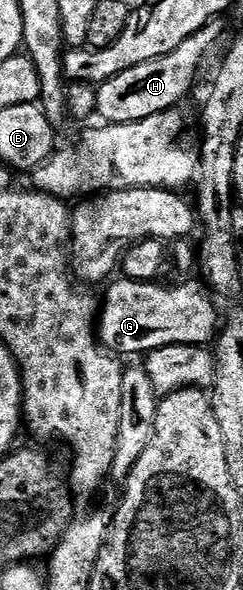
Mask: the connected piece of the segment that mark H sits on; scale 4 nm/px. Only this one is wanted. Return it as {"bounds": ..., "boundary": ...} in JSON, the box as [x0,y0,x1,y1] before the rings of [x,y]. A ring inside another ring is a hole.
{"bounds":[96,21,221,123],"boundary":[[[217,21],[209,22],[203,29],[187,37],[183,45],[171,49],[171,53],[155,57],[151,61],[143,61],[143,65],[135,65],[100,84],[97,87],[96,114],[101,114],[105,123],[130,123],[155,117],[155,113],[174,110],[178,106],[177,102],[192,89],[201,62],[216,45],[217,38],[221,35],[219,24]]]}

